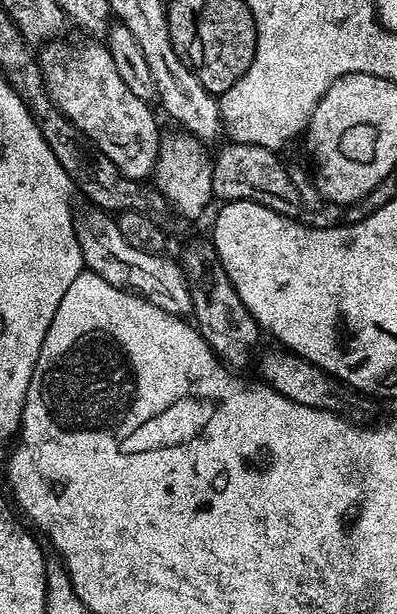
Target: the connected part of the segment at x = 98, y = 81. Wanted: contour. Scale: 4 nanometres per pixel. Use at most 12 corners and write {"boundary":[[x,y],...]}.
{"boundary":[[100,41],[38,55],[54,105],[131,179],[162,132]]}

